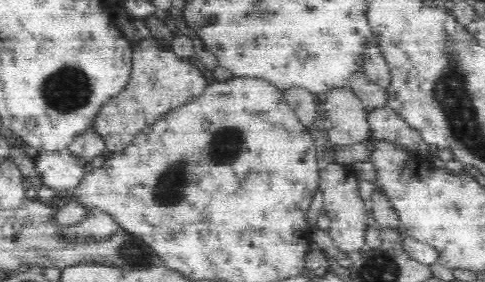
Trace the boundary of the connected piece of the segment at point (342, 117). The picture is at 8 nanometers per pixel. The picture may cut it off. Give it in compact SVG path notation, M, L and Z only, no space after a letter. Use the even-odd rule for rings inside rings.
M349 86L329 90L323 102L326 108L321 116L329 121L326 130L333 143L348 145L372 138L369 110Z

